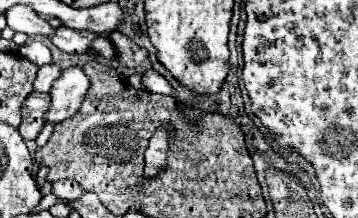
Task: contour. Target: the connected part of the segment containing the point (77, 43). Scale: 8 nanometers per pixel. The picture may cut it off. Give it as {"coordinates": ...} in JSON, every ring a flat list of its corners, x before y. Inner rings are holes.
{"coordinates":[[60,26,58,32,50,36,54,46,58,46,64,52,76,52,76,54,86,54,88,50,92,50,92,42,96,38,100,36,86,30,70,30,66,26]]}

